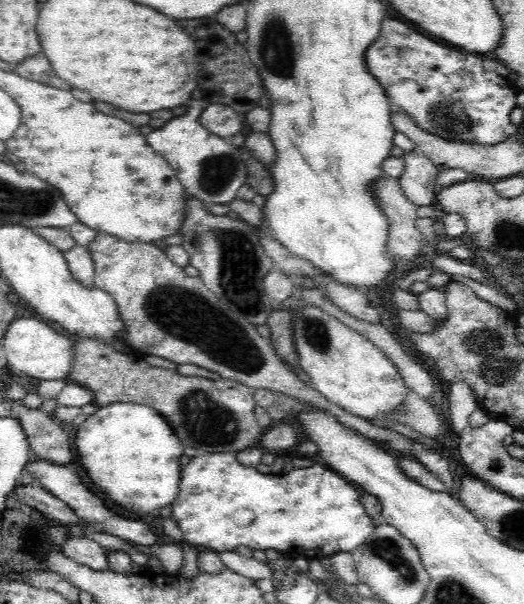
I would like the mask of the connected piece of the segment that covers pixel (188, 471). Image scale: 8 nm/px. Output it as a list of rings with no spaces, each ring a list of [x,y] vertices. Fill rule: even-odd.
[[[218,452],[217,454],[211,453],[209,456],[203,454],[203,456],[197,456],[197,458],[191,458],[186,466],[181,468],[181,480],[179,482],[179,492],[175,497],[175,500],[171,502],[172,513],[171,518],[176,520],[181,532],[183,533],[183,540],[189,544],[195,544],[197,546],[204,546],[206,549],[217,551],[218,553],[225,551],[234,551],[239,545],[249,546],[252,550],[276,550],[280,554],[289,555],[290,557],[306,557],[308,560],[322,559],[324,557],[331,557],[335,552],[352,552],[359,545],[363,544],[363,540],[370,534],[373,534],[375,528],[379,524],[383,523],[381,517],[374,518],[370,516],[370,513],[365,512],[366,508],[363,508],[363,503],[359,492],[347,482],[347,478],[339,475],[335,471],[331,470],[324,464],[316,464],[306,468],[295,468],[289,471],[289,474],[273,474],[273,473],[260,473],[256,468],[247,467],[244,464],[239,463],[236,455],[231,452]],[[239,510],[249,510],[253,514],[253,521],[241,522],[239,518]]]

